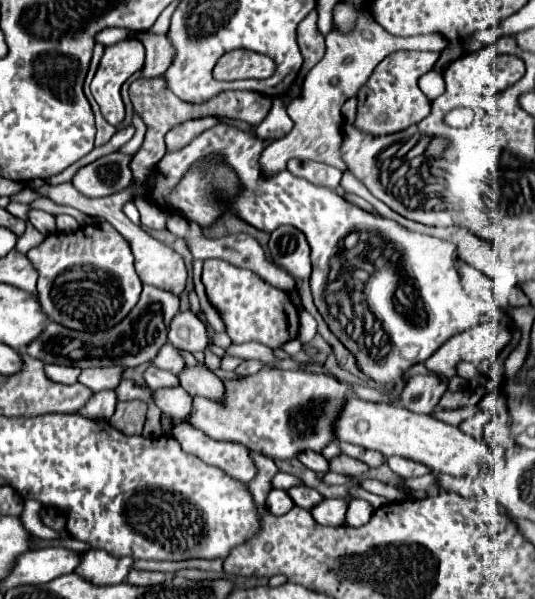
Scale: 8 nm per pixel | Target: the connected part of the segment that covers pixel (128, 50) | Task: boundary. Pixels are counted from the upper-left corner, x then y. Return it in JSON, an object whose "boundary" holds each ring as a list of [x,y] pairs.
{"boundary":[[[128,37],[124,41],[118,41],[114,45],[104,47],[104,55],[100,59],[100,65],[98,65],[98,71],[96,71],[94,79],[92,79],[90,89],[92,89],[92,95],[94,95],[96,103],[102,109],[104,119],[110,125],[120,125],[120,121],[124,119],[124,103],[122,103],[122,97],[120,97],[120,87],[136,71],[142,71],[142,67],[144,67],[144,45],[138,39]]]}

